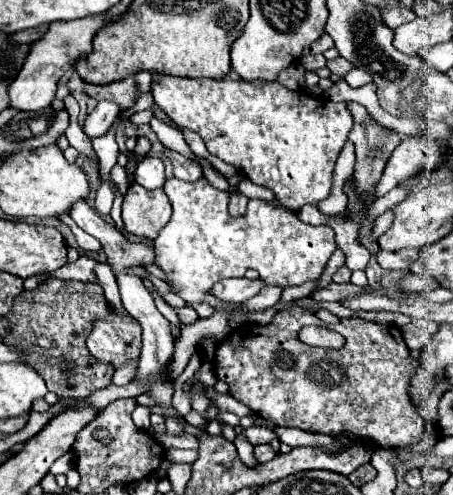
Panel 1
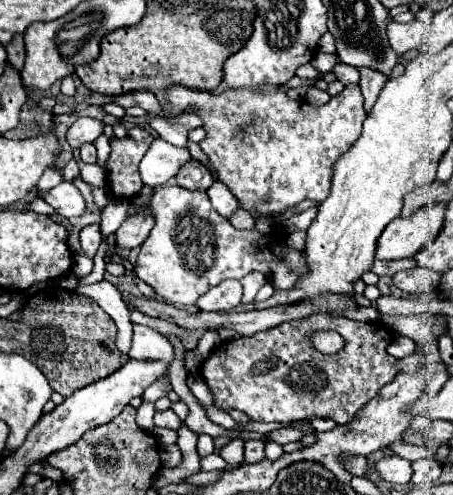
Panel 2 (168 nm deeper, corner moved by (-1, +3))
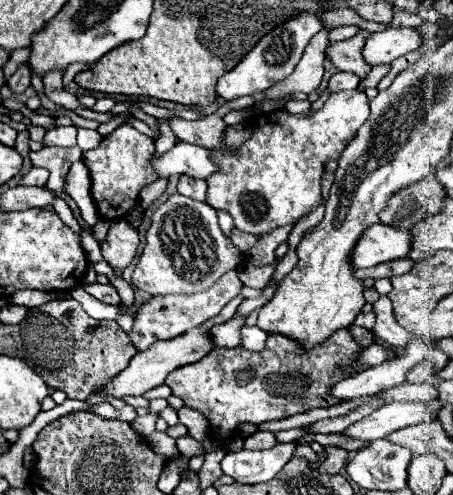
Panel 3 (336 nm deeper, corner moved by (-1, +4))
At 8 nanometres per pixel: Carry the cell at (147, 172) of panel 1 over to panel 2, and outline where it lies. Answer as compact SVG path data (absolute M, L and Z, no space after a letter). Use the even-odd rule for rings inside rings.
M155 139L139 165L139 173L145 185L159 187L167 183L187 161L191 161L187 149L175 147L163 139Z

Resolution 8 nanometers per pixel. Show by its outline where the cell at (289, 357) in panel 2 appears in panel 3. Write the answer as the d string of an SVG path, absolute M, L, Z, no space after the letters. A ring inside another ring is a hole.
M347 328L335 332L327 342L319 344L311 352L299 352L291 338L273 334L267 338L261 352L249 352L243 346L215 348L199 362L171 372L165 384L171 388L173 396L179 396L185 402L187 408L201 412L209 420L211 436L215 442L223 444L223 440L231 438L245 422L259 426L269 420L307 412L309 408L333 406L329 394L331 386L349 376L343 368L353 356L357 356L357 352L359 346Z

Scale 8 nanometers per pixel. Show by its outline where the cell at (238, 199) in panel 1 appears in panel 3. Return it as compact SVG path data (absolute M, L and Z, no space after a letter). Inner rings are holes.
M233 230L233 234L231 234L231 242L235 244L235 248L239 248L239 252L247 252L249 248L253 248L255 246L255 242L257 242L257 238L253 236L253 234L245 234L245 232L241 232L241 230Z

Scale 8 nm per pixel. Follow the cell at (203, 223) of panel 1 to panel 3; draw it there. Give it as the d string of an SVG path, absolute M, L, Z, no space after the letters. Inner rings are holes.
M173 194L153 214L153 222L147 232L147 246L143 248L139 262L135 266L135 272L133 272L133 284L139 290L149 292L151 296L203 292L203 290L209 290L227 270L235 268L237 262L239 262L239 256L237 256L235 248L231 248L231 240L227 236L223 236L223 232L217 224L217 212L211 210L211 206L205 202L197 202L187 196Z

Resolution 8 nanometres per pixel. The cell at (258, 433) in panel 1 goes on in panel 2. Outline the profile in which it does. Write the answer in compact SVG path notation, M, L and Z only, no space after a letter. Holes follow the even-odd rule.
M277 429L277 431L271 431L267 433L267 441L275 441L279 445L285 445L285 443L291 443L291 441L301 441L301 431L297 429Z

